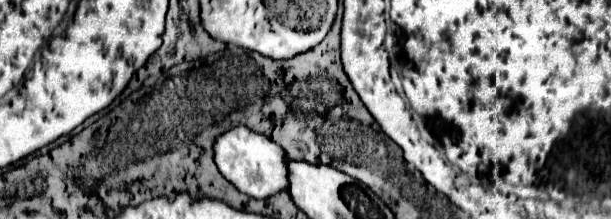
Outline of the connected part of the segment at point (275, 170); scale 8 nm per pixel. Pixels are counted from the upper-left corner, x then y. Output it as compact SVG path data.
M238 125L224 135L218 135L214 141L214 163L236 189L244 191L252 197L268 197L276 191L288 189L288 177L286 177L286 157L282 149L272 143L272 139L254 133L252 129Z

